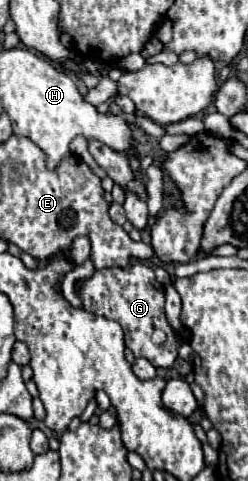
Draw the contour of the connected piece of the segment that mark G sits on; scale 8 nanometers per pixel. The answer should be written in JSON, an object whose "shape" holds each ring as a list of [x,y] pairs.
{"shape":[[[135,263],[129,269],[109,267],[93,273],[91,279],[85,279],[81,283],[83,289],[79,291],[79,297],[83,301],[85,311],[117,321],[123,327],[125,345],[133,351],[135,357],[145,357],[155,367],[163,369],[169,369],[175,363],[179,349],[179,333],[169,325],[165,317],[165,291],[163,285],[155,279],[151,267],[143,263]]]}

